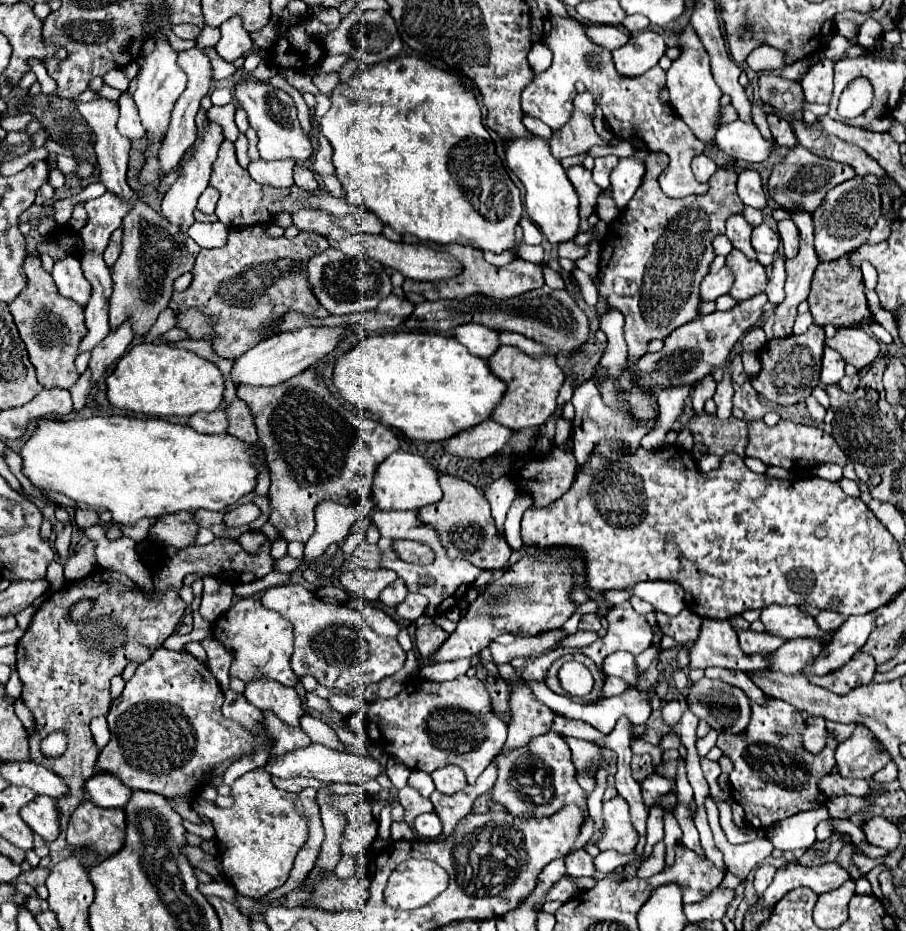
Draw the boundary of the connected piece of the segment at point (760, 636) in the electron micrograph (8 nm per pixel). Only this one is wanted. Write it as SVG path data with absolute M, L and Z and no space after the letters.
M740 631L738 633L740 649L746 655L770 655L774 649L778 649L784 641L780 637L774 637L770 633L754 633L754 631Z

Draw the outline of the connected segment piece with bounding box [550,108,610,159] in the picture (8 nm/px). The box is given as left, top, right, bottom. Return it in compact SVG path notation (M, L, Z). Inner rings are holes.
M577 108L574 109L572 119L562 129L554 131L554 137L550 139L550 149L556 159L586 153L594 145L610 145L610 143L604 141L594 131L589 114Z

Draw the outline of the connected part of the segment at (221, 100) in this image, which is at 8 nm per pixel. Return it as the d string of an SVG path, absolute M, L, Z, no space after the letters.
M215 89L210 96L213 105L225 105L229 103L233 98L233 92L230 89Z

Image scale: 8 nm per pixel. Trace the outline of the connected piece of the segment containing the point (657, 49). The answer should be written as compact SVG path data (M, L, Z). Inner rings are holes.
M640 31L630 37L626 45L612 51L614 63L620 75L638 77L652 69L658 59L664 55L664 39L654 31Z

